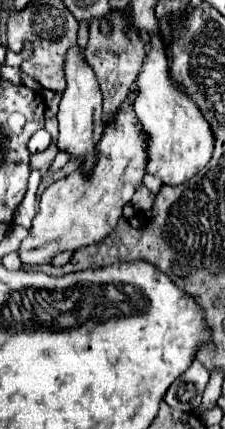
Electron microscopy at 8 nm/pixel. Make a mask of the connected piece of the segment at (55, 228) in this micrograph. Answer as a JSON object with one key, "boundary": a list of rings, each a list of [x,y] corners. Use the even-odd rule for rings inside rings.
{"boundary":[[[133,92],[129,94],[127,104],[115,114],[115,120],[111,120],[103,130],[103,136],[97,144],[99,162],[93,170],[93,176],[85,178],[79,170],[75,170],[71,176],[51,184],[43,192],[39,200],[39,212],[31,222],[29,236],[19,248],[21,264],[51,264],[59,252],[73,252],[77,248],[101,242],[115,228],[125,204],[131,202],[135,190],[143,184],[141,180],[145,176],[147,164],[147,140],[143,138],[143,130],[135,118],[135,112],[131,112],[131,98]]]}

